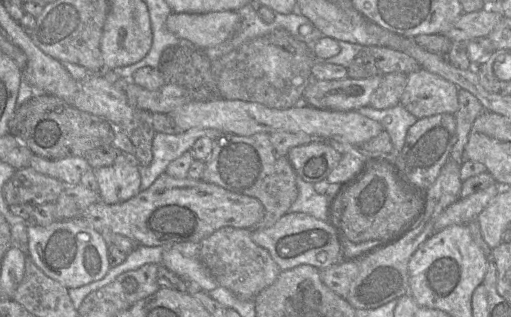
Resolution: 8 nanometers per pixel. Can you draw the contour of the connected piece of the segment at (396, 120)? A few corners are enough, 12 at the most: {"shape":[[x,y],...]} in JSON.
{"shape":[[401,103],[387,109],[357,110],[389,134],[394,159],[408,129],[418,120]]}

